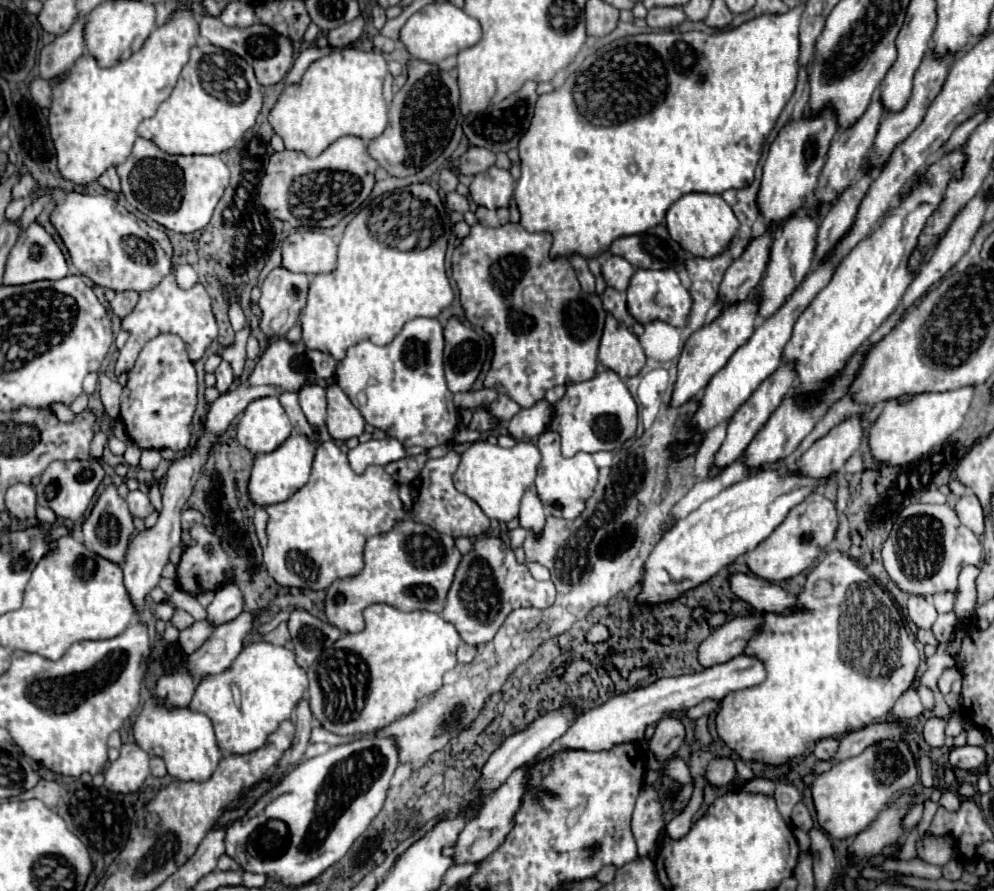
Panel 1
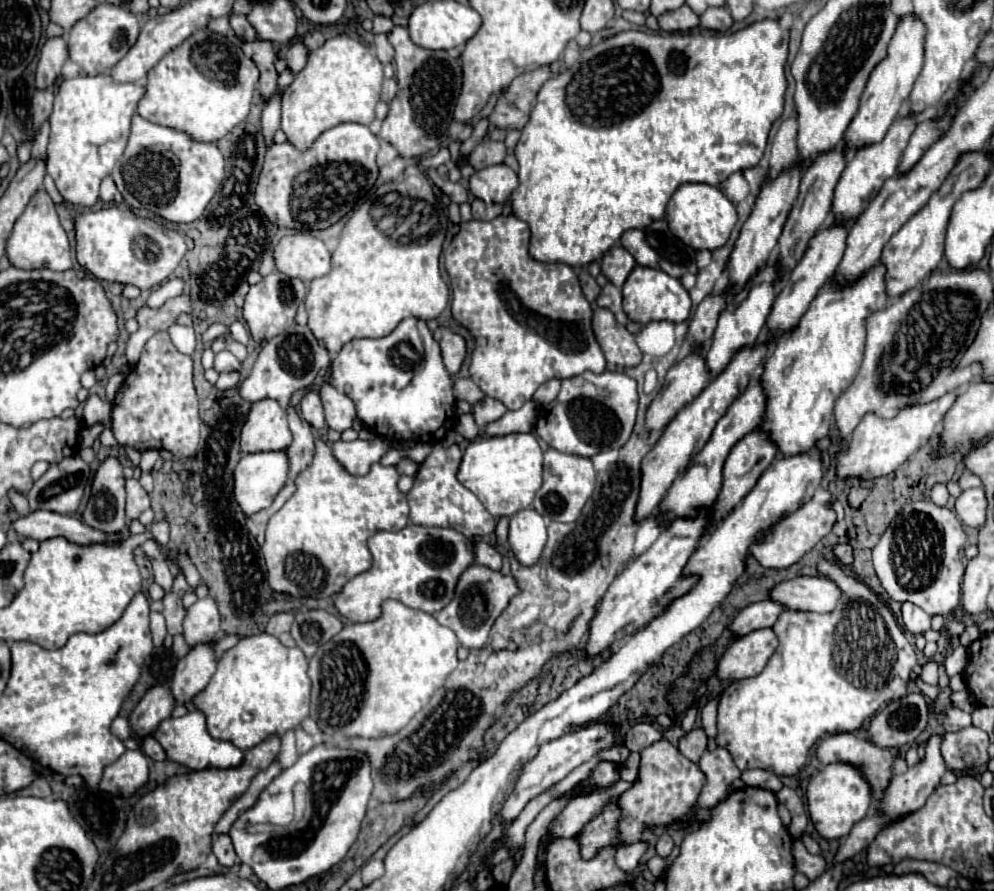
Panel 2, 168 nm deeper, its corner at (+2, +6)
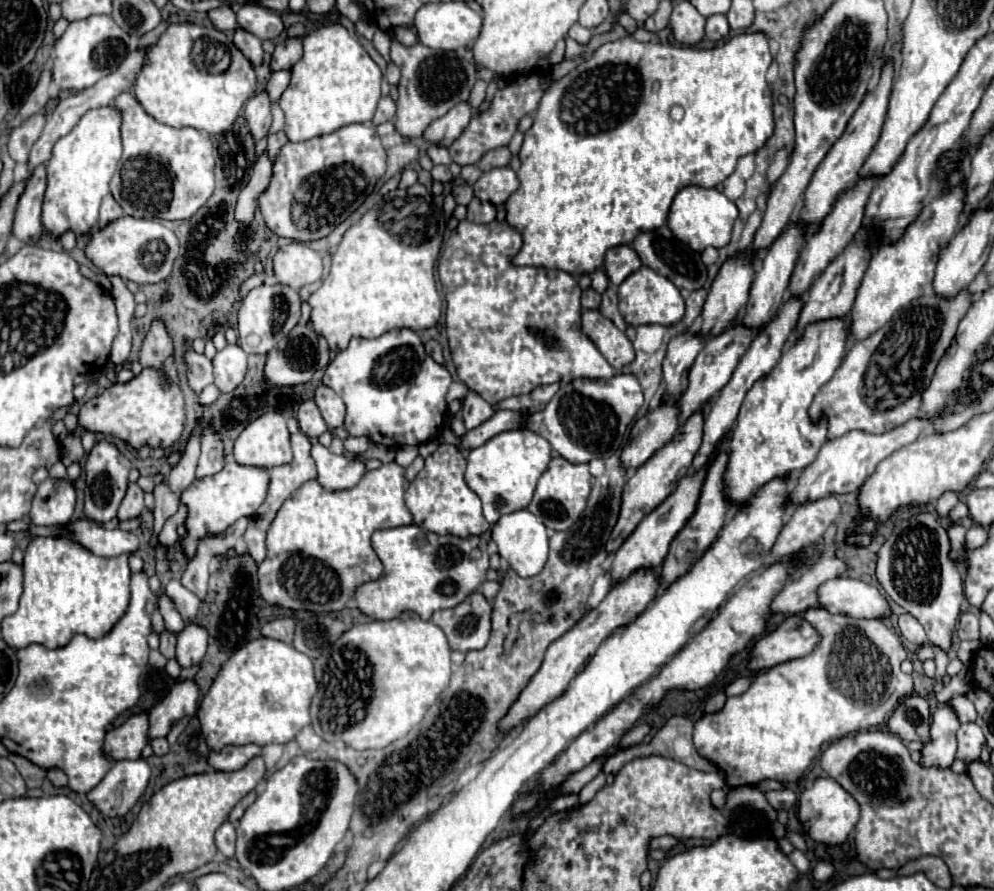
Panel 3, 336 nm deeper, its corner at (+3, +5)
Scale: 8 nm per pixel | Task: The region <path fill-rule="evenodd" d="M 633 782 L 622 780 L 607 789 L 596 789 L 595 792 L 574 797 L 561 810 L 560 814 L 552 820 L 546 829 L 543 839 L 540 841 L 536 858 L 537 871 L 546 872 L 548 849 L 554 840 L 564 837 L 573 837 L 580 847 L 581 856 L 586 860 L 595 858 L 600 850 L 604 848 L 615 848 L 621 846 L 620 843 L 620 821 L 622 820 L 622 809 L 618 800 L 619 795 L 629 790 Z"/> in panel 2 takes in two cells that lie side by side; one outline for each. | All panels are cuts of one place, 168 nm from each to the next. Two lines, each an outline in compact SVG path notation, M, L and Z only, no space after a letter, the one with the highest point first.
M622 780L607 789L596 789L595 792L574 797L561 810L560 814L552 820L546 829L543 839L540 841L536 858L537 871L546 872L548 849L554 840L564 837L574 837L584 827L584 824L594 818L609 798L621 795L633 786L633 782Z
M619 795L609 798L609 801L602 810L590 819L574 840L580 847L581 856L586 860L595 858L600 850L604 848L615 848L620 843L620 821L622 820L622 809L620 809Z

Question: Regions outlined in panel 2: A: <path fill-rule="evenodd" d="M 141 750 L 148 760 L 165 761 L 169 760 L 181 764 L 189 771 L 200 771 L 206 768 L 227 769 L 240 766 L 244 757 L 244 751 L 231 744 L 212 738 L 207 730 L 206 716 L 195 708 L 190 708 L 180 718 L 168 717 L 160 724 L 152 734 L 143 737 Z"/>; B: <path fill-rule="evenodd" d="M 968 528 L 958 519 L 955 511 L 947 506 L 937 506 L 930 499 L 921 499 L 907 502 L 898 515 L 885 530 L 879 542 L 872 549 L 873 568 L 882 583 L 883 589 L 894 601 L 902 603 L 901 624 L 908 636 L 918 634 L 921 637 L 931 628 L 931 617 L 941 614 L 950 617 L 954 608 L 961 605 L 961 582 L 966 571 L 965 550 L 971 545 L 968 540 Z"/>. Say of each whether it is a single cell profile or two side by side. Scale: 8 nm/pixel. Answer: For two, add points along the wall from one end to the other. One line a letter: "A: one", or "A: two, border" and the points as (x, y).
A: two, border (149, 735), (161, 746), (167, 759)
B: two, border (902, 603), (907, 600), (911, 601), (919, 605), (931, 616)

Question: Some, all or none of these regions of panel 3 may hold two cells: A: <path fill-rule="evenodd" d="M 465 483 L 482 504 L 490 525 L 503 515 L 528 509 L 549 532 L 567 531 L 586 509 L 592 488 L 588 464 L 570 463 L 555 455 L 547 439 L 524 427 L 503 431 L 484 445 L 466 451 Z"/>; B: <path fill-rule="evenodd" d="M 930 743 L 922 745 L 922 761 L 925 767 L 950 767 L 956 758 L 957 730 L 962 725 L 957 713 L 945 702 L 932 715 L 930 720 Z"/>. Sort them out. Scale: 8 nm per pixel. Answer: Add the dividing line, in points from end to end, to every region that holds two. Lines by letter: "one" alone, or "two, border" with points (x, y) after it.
A: two, border (553, 453), (547, 468), (538, 478), (527, 508)
B: one

